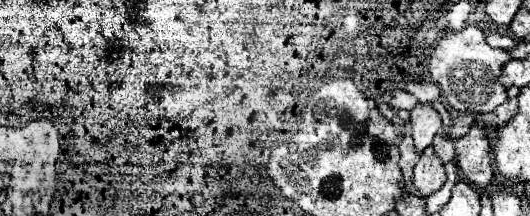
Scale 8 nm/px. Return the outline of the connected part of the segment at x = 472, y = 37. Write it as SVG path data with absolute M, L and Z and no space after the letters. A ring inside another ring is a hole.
M476 25L462 31L444 33L430 57L430 77L440 87L452 109L462 113L490 113L506 101L506 89L500 83L502 65L510 55L502 49L492 49L484 41L484 33Z

